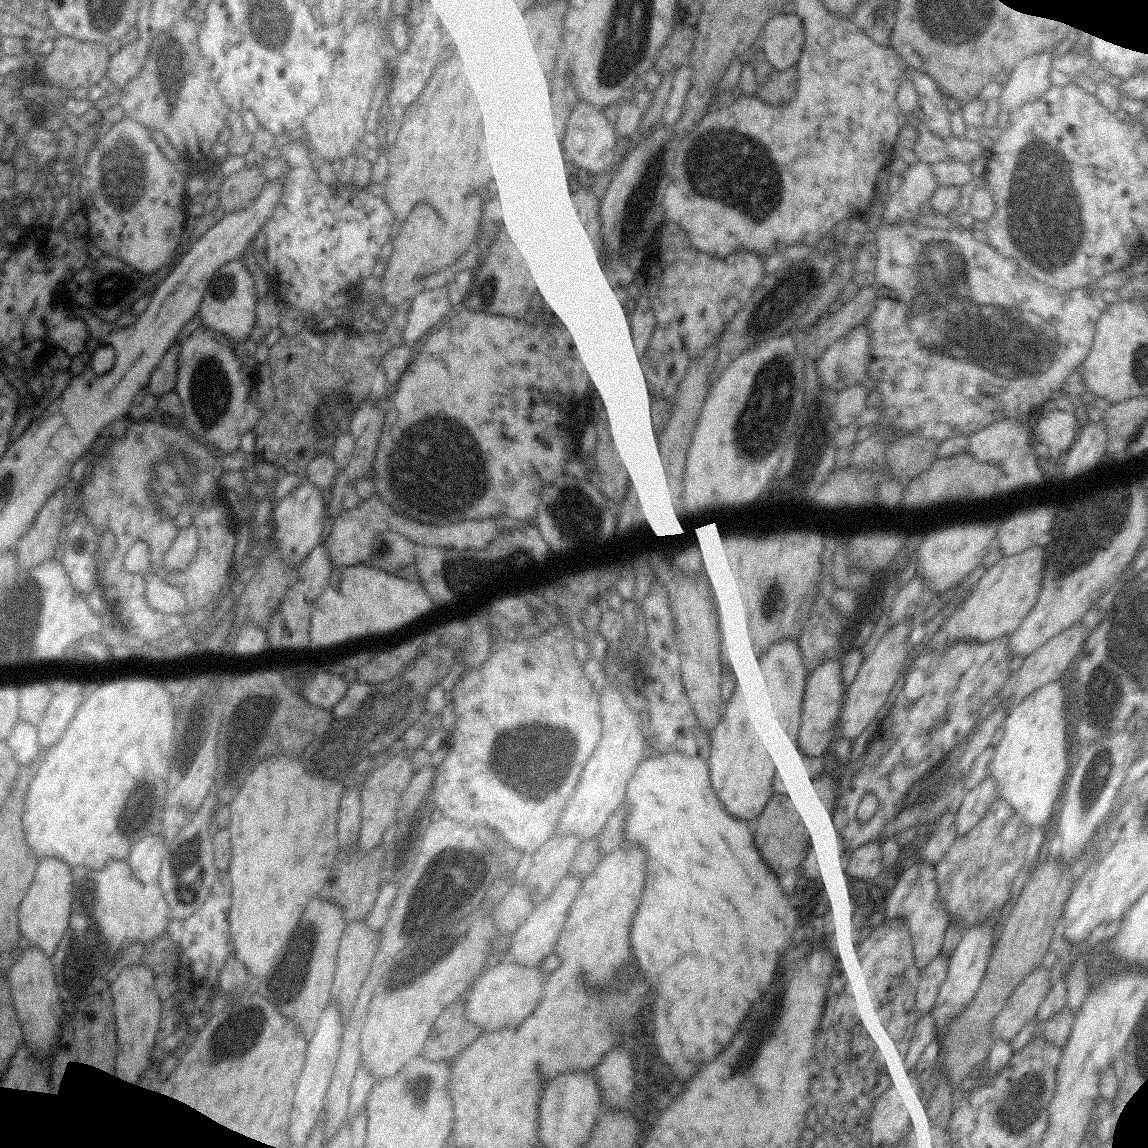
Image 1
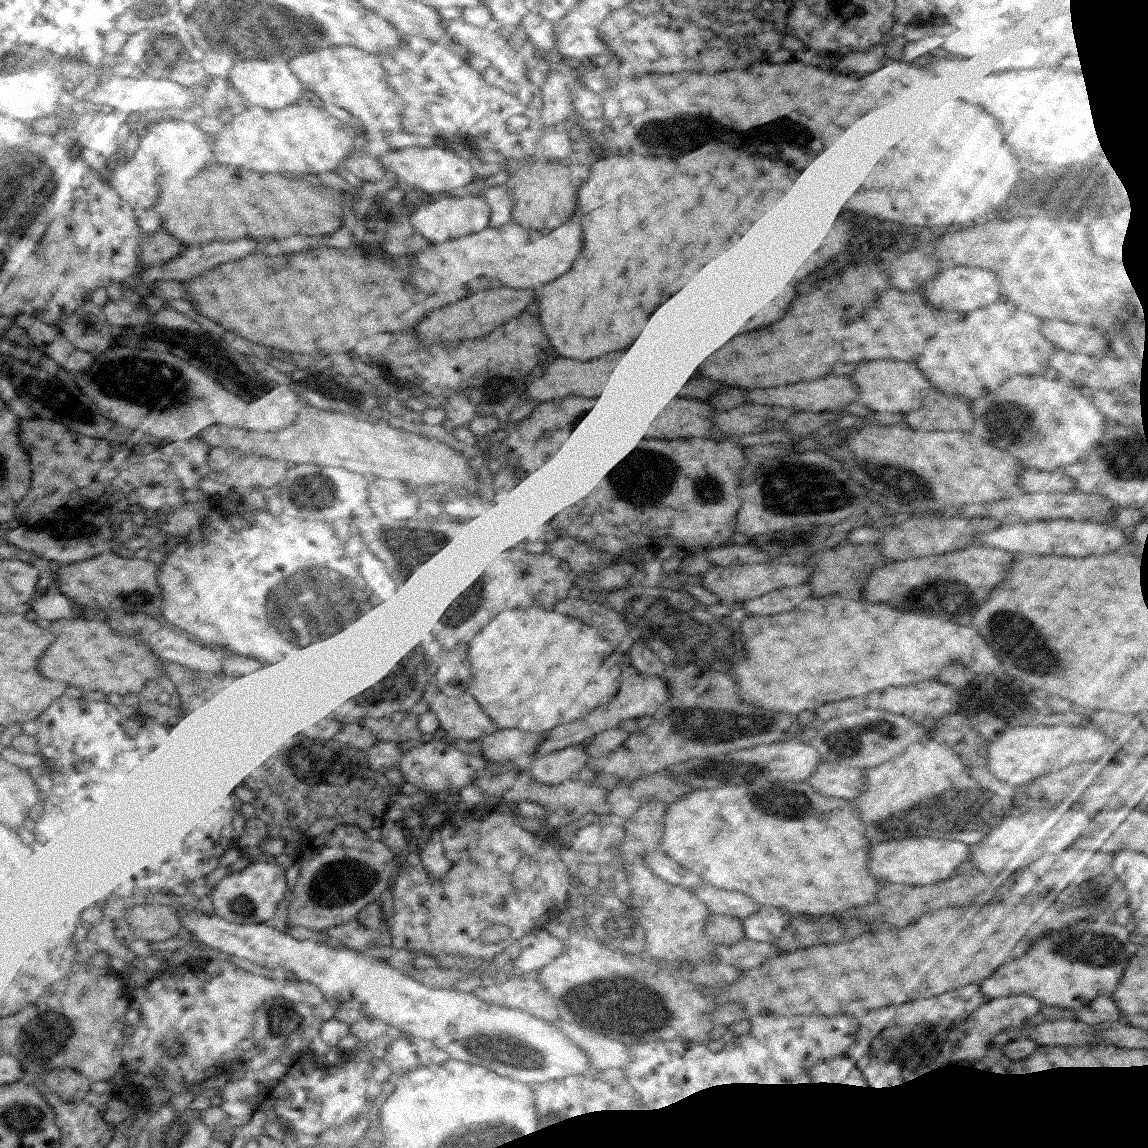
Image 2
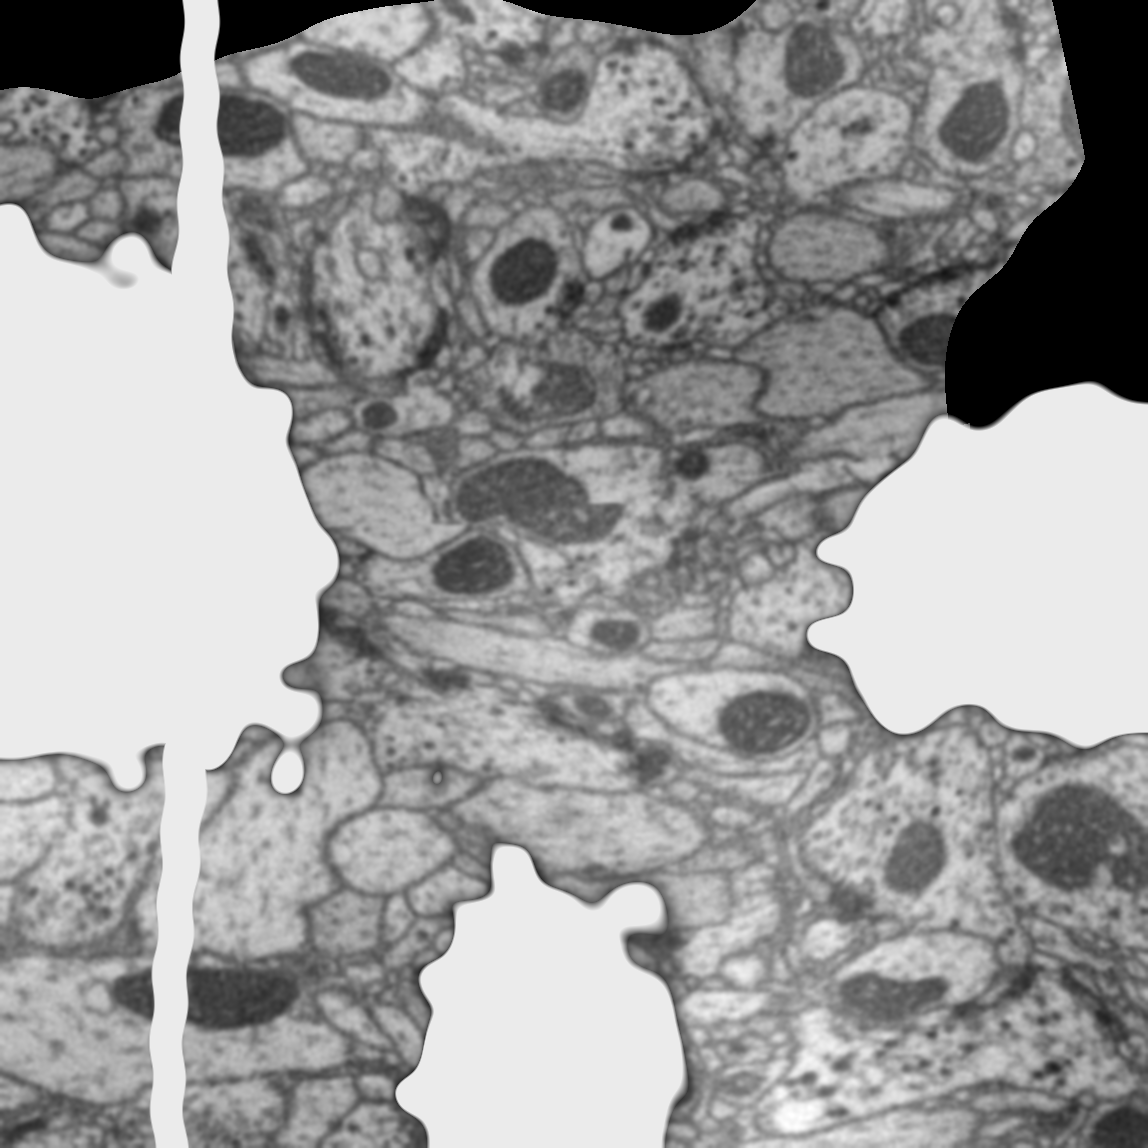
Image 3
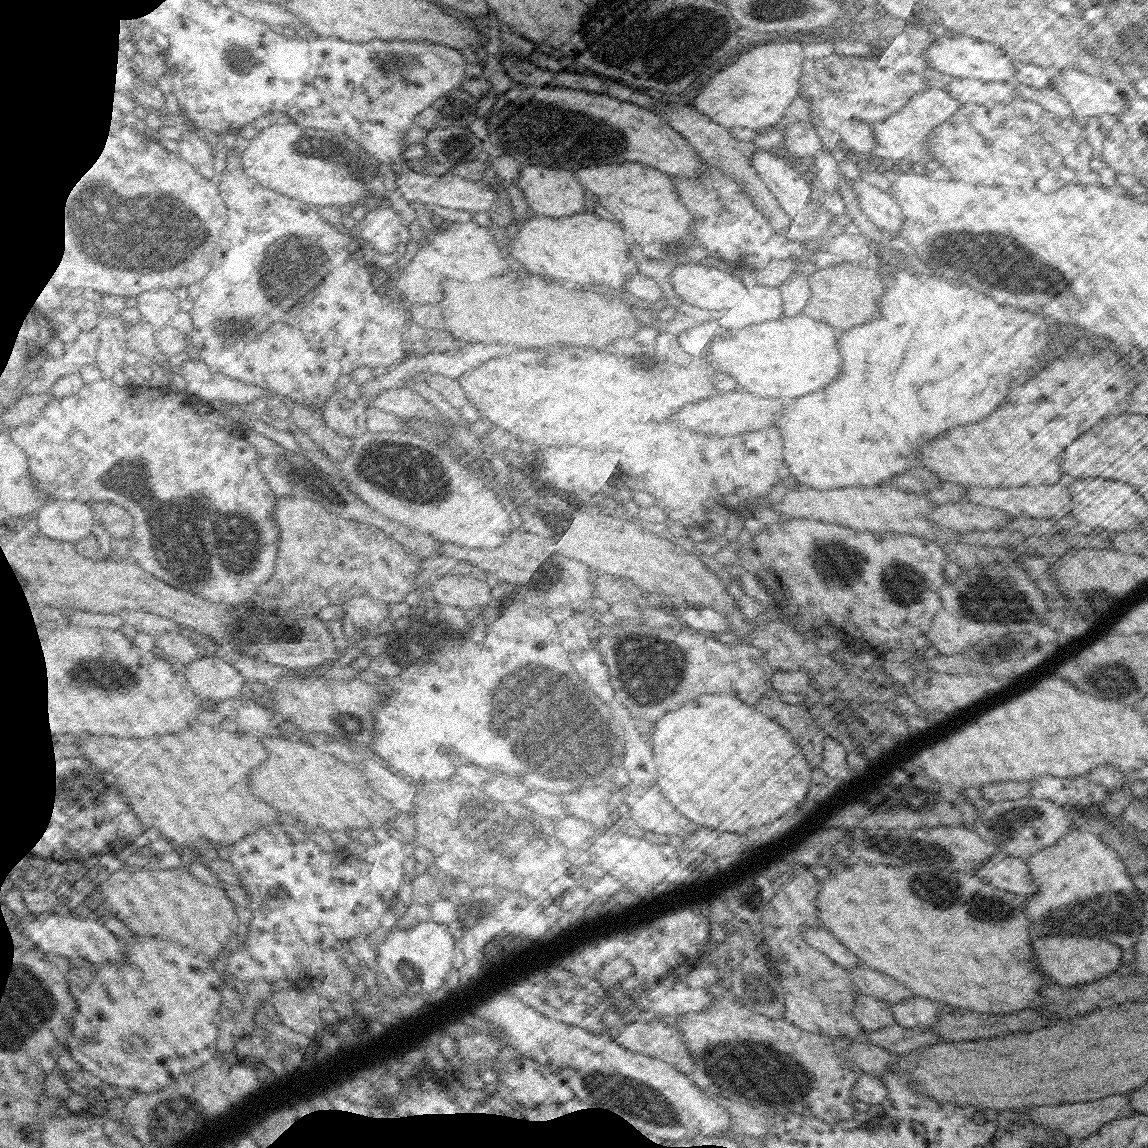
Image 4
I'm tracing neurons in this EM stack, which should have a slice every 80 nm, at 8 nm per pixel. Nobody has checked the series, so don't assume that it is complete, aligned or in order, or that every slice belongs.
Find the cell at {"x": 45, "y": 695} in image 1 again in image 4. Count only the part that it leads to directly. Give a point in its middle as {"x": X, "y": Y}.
{"x": 873, "y": 1015}

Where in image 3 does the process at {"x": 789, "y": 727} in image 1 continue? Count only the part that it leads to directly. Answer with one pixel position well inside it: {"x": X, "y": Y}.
{"x": 379, "y": 851}

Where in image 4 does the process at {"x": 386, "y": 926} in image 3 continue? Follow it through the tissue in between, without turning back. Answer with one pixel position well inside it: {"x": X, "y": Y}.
{"x": 798, "y": 293}

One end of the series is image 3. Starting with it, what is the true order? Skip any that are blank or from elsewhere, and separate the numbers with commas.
3, 4, 2, 1

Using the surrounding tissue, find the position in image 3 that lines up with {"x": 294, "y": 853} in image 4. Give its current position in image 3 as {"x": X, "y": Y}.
{"x": 729, "y": 327}

